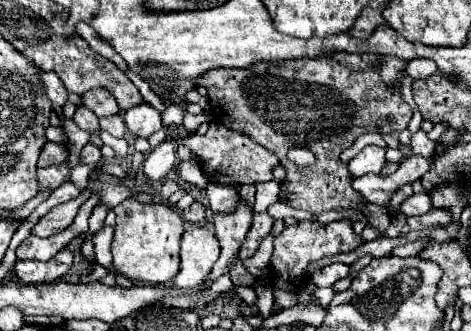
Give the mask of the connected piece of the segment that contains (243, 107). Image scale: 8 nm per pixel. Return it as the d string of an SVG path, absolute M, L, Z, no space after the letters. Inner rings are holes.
M325 56L325 58L301 58L291 60L285 66L271 66L271 64L255 64L251 68L215 68L205 72L205 76L197 78L197 84L205 86L209 92L211 112L217 122L221 122L229 130L245 132L257 144L269 148L285 166L287 176L281 184L279 200L297 208L307 210L313 214L337 210L337 208L357 208L361 202L361 194L351 188L351 174L347 164L339 160L341 150L349 148L355 138L363 132L399 132L407 128L407 122L413 116L413 108L403 100L401 86L387 86L381 82L381 60L377 66L367 70L349 70L341 62ZM295 146L305 146L315 154L315 164L311 166L297 166L287 158L287 152Z

